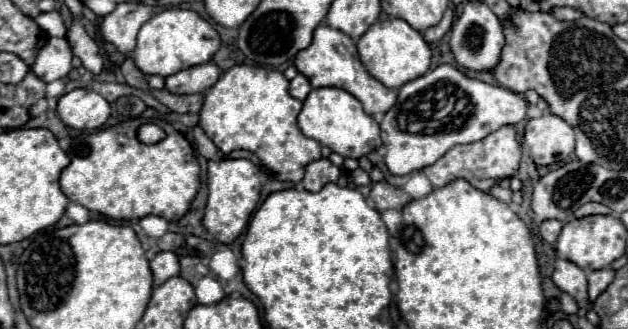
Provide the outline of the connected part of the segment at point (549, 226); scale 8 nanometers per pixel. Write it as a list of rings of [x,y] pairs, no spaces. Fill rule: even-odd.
[[[545,220],[545,222],[539,226],[539,234],[541,234],[541,238],[543,238],[545,242],[555,244],[561,228],[563,228],[563,222],[559,222],[559,220]]]

